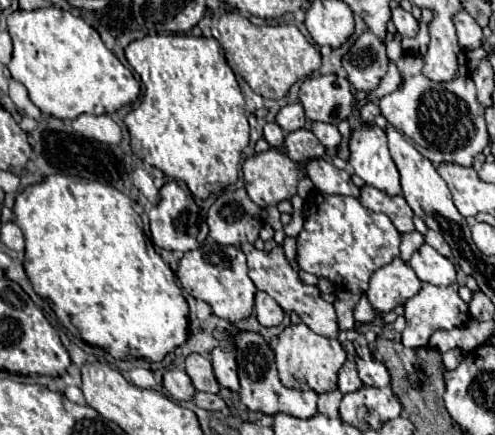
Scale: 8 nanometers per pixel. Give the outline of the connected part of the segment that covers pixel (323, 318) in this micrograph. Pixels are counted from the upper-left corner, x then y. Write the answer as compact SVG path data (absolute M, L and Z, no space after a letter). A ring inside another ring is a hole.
M251 243L241 245L243 253L247 255L247 267L249 267L249 277L255 283L259 291L265 291L271 295L287 313L295 311L301 321L317 335L323 335L327 339L337 339L339 337L339 325L337 325L337 315L331 303L321 299L321 291L315 285L303 285L297 277L297 271L291 269L289 261L283 255L283 247L275 247L273 251L257 251Z

